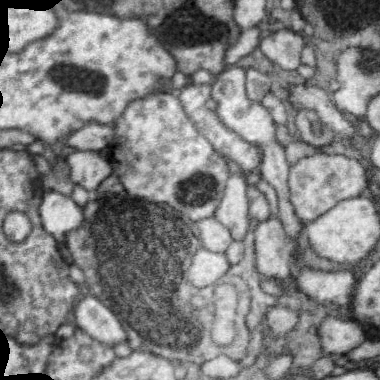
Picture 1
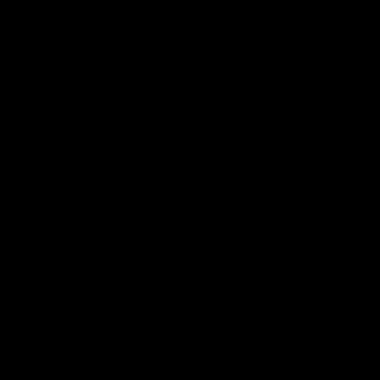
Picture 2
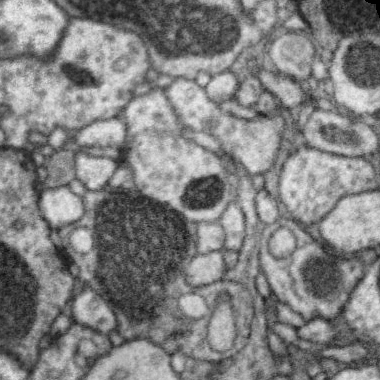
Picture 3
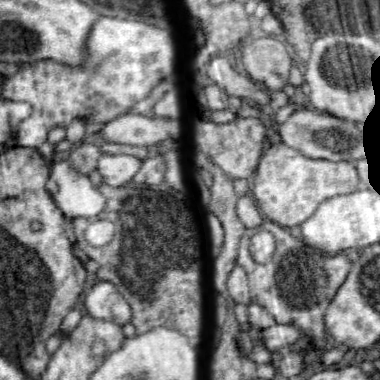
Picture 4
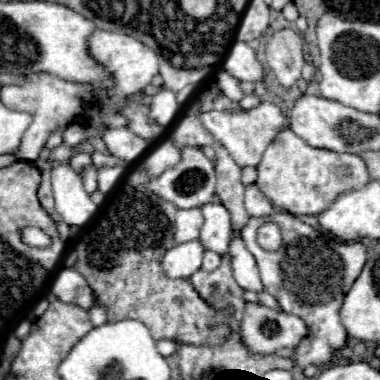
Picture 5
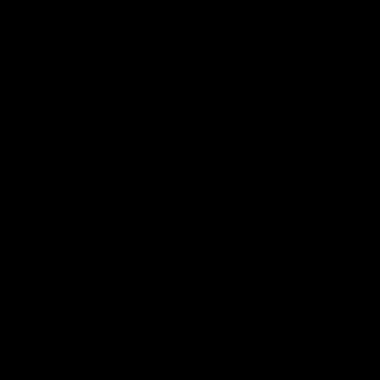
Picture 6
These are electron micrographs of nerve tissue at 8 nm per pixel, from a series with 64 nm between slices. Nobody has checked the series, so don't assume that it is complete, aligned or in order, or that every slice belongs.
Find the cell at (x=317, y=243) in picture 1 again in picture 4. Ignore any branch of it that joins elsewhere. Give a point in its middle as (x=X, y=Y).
(x=358, y=221)

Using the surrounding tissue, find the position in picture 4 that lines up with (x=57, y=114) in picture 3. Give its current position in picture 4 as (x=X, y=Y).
(x=75, y=112)

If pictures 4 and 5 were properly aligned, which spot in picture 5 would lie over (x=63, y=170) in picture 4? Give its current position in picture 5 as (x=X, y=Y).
(x=60, y=181)

